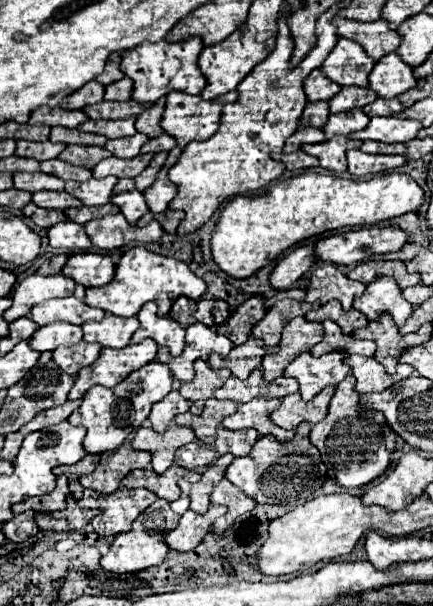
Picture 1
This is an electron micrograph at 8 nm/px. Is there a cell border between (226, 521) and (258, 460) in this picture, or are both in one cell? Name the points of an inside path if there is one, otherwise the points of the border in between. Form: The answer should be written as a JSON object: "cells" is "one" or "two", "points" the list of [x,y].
{"cells":"two","points":[[225,477],[234,486],[242,490],[246,496],[249,496],[257,503]]}

